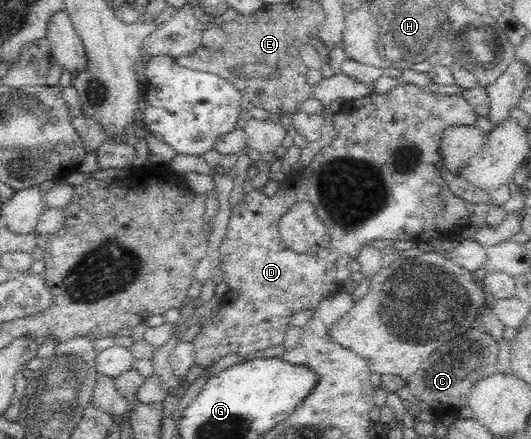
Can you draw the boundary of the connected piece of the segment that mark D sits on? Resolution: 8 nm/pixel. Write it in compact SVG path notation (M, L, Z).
M399 83L393 85L393 89L389 92L383 92L382 95L373 93L367 97L351 100L346 103L344 108L334 115L332 120L335 131L337 131L337 138L333 140L330 145L327 145L327 147L321 148L312 161L303 168L303 171L291 175L290 180L290 182L293 183L293 187L295 187L293 191L297 191L297 194L295 194L296 199L312 203L319 220L325 224L327 233L330 235L328 246L315 254L295 253L283 242L278 233L278 221L285 215L285 199L281 199L281 195L278 195L279 191L277 191L277 194L274 194L272 198L270 198L269 195L265 195L262 191L255 189L246 193L244 198L238 201L237 205L235 205L231 211L227 231L219 249L220 262L218 268L220 269L220 275L218 280L225 281L229 289L222 296L220 309L217 311L216 315L210 317L207 323L203 323L199 328L194 330L195 334L192 342L196 352L195 364L199 367L207 368L211 366L212 362L219 362L229 354L244 357L249 354L255 354L258 351L263 351L263 349L267 349L268 347L277 347L277 345L283 344L283 337L285 337L285 333L287 333L292 315L295 315L297 311L315 310L317 305L319 305L327 295L339 293L339 287L344 285L343 281L349 277L349 272L346 270L348 259L357 257L358 252L361 251L361 247L365 246L367 242L381 239L393 239L394 242L413 241L416 243L421 241L428 242L429 239L445 240L446 238L453 238L463 227L467 227L467 225L470 224L469 218L471 214L475 212L476 206L474 203L467 202L463 198L455 195L445 180L441 178L439 169L444 165L441 159L441 143L444 131L447 127L460 125L473 126L475 125L475 121L477 121L477 117L471 105L464 99L462 92L456 95L435 95L432 94L427 87L415 86L415 84Z

